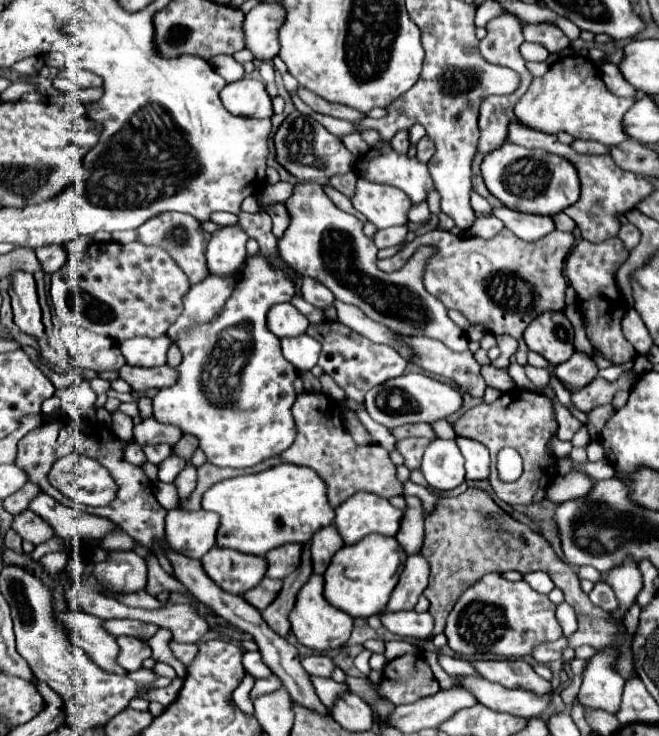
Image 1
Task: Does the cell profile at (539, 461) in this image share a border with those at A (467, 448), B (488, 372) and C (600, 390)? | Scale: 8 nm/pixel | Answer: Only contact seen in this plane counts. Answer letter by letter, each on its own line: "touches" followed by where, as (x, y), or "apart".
A: touches (486, 449)
B: touches (509, 389)
C: apart

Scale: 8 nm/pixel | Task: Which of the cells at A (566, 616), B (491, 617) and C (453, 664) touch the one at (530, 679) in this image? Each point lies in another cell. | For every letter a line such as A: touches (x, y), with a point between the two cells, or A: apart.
A: apart
B: touches (507, 658)
C: touches (475, 668)

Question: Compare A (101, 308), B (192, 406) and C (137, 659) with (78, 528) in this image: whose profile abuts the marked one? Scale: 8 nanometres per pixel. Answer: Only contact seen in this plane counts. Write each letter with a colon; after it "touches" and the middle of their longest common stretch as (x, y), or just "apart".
A: apart
B: apart
C: apart

